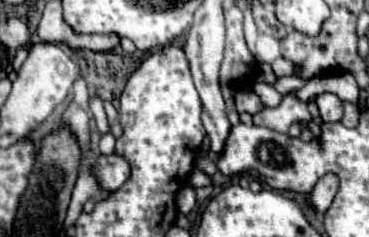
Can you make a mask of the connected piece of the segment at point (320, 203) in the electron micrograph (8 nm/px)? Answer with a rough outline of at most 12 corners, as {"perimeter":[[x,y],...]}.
{"perimeter":[[325,174],[311,192],[311,204],[327,212],[339,188],[335,174]]}

